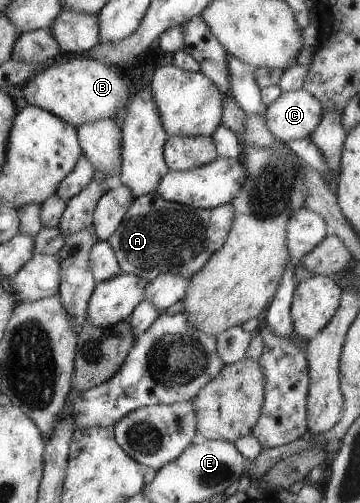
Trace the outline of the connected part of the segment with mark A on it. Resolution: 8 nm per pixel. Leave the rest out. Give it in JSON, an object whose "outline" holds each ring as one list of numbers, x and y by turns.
{"outline":[[151,192,132,201,121,224,108,242,117,255,122,272,135,274,146,281,151,281,166,272,191,278,225,244,227,234,233,228,233,218,235,218,235,206,232,202,212,209,196,209,178,202,163,200,159,194]]}

